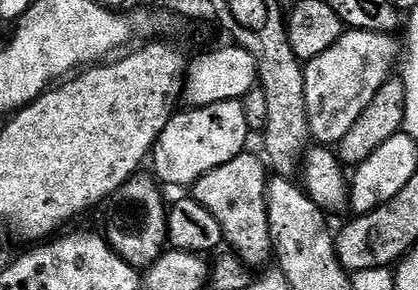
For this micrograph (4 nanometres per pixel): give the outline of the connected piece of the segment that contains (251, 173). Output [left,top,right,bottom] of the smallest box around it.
[192,150,272,266]

